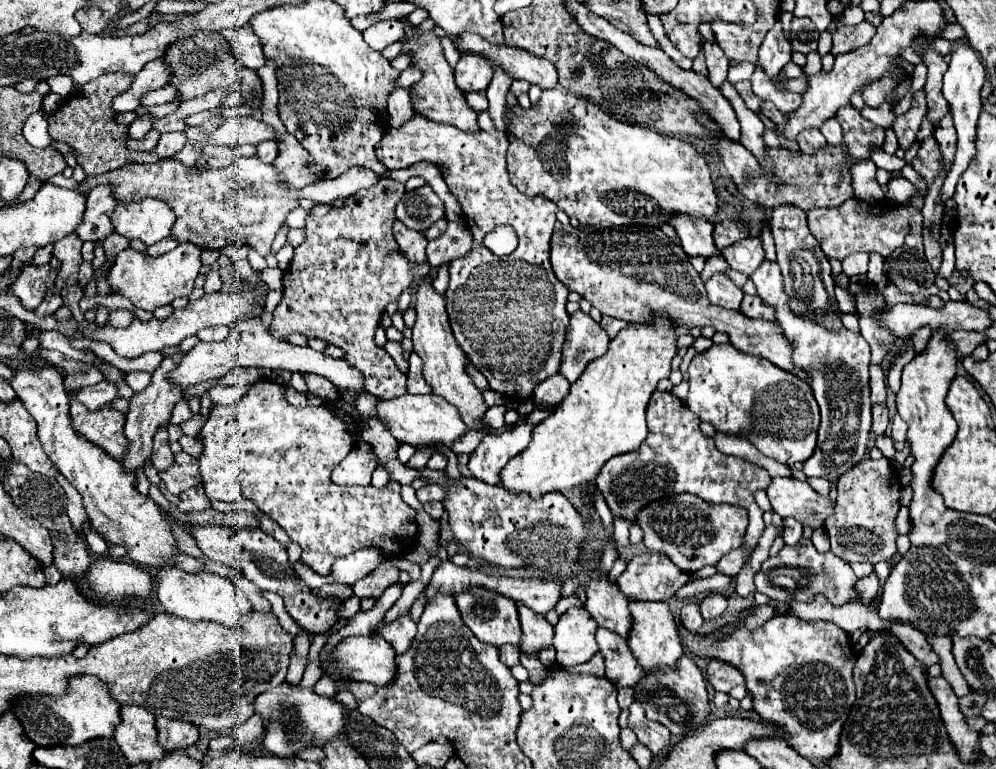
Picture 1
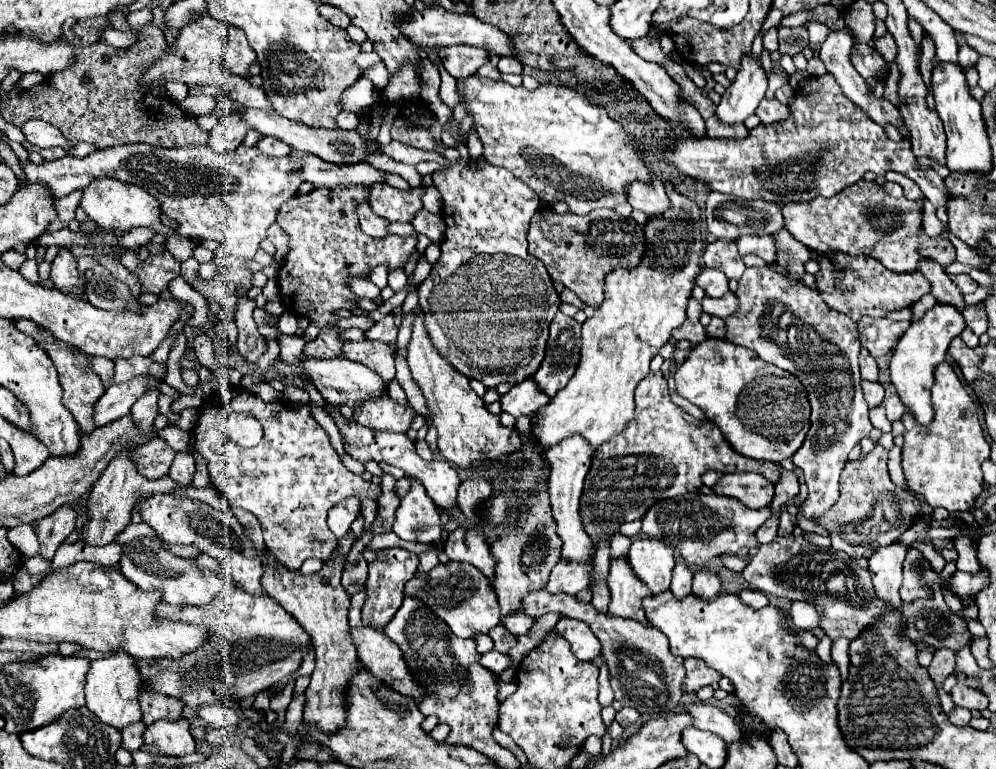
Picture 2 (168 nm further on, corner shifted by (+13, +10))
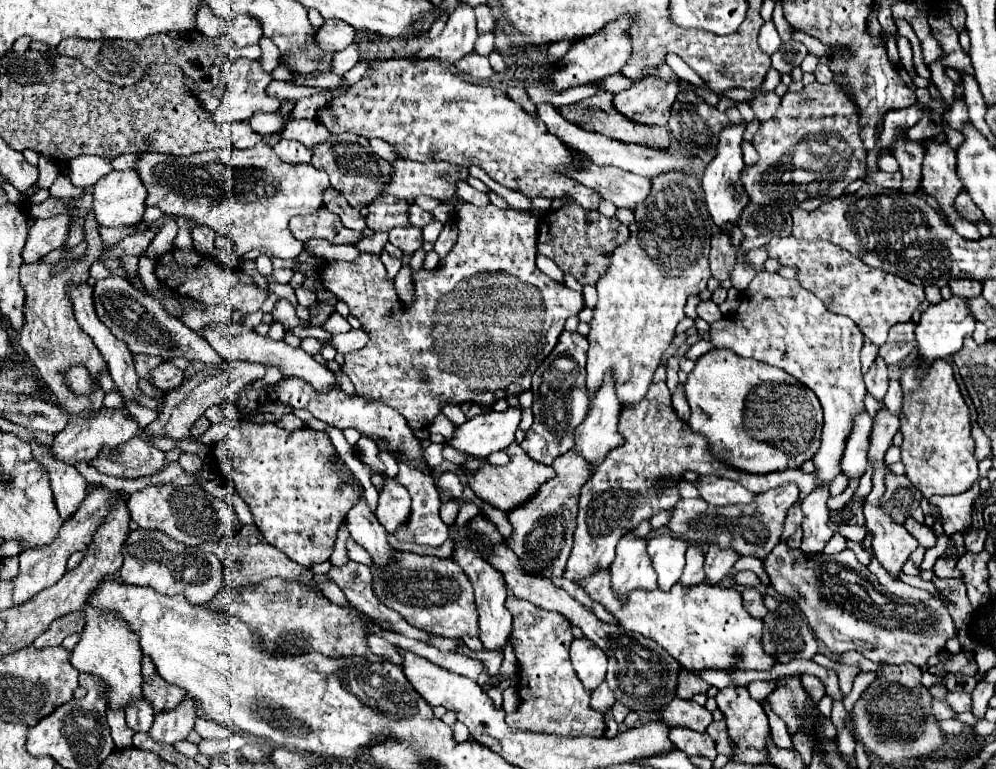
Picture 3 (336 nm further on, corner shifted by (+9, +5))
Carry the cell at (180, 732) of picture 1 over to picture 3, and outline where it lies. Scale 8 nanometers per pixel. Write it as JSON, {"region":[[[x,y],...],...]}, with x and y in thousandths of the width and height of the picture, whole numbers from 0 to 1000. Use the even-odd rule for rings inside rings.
{"region":[[[143,856],[143,858],[145,858],[143,861],[145,908],[153,915],[155,926],[175,923],[187,908],[187,900],[179,897],[179,892],[171,892],[169,887],[163,887],[163,882],[159,882],[159,874],[155,871],[155,863],[151,861],[151,856]]]}

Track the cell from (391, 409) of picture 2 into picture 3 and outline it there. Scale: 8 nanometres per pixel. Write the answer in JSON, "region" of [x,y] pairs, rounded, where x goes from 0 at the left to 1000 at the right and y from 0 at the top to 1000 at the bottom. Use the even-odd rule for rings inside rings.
{"region":[[[464,263],[458,268],[458,294],[460,294],[460,315],[456,317],[456,322],[450,328],[448,336],[444,336],[440,341],[440,346],[436,351],[420,351],[414,362],[416,362],[416,395],[412,401],[406,401],[406,395],[402,393],[396,372],[388,364],[388,349],[384,343],[382,336],[376,336],[373,330],[363,330],[357,341],[337,341],[333,346],[325,346],[321,354],[321,362],[325,367],[325,375],[329,375],[331,380],[335,380],[339,385],[339,390],[345,390],[351,401],[351,408],[355,408],[361,419],[363,427],[371,434],[371,445],[359,455],[359,458],[349,458],[345,460],[345,476],[343,484],[353,494],[353,499],[357,502],[357,512],[361,512],[365,520],[371,523],[384,523],[396,533],[400,533],[410,554],[414,559],[422,559],[428,557],[438,538],[442,538],[444,523],[454,523],[454,525],[464,525],[464,523],[472,523],[472,525],[486,525],[486,528],[494,528],[496,520],[500,518],[508,518],[512,512],[522,512],[526,507],[532,507],[532,497],[536,489],[536,481],[546,471],[546,466],[554,458],[554,453],[560,445],[562,432],[566,429],[566,419],[570,411],[578,411],[584,401],[586,401],[586,390],[584,382],[570,377],[568,372],[562,372],[560,367],[556,367],[554,362],[550,362],[548,356],[544,356],[538,346],[538,304],[540,304],[540,283],[532,276],[532,273],[518,273],[518,270],[510,270],[510,273],[502,273],[496,265],[488,265],[488,268],[478,268],[472,263]],[[422,492],[428,492],[430,499],[424,499]]]}

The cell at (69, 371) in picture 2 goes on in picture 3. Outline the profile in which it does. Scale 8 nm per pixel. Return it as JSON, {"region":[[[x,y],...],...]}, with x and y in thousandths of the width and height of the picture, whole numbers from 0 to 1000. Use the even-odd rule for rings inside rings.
{"region":[[[88,278],[84,294],[86,294],[86,315],[88,315],[84,341],[74,343],[74,346],[62,351],[60,356],[52,356],[52,346],[48,346],[48,343],[26,343],[20,349],[20,367],[22,367],[22,375],[26,380],[24,424],[20,432],[20,450],[26,458],[26,463],[32,468],[32,473],[36,476],[40,492],[46,497],[46,502],[58,518],[58,525],[70,538],[96,536],[102,531],[104,507],[100,505],[98,494],[104,484],[108,484],[106,468],[102,466],[102,460],[94,450],[94,445],[90,445],[86,432],[78,424],[78,419],[72,408],[70,390],[66,388],[66,367],[84,367],[88,362],[90,343],[94,343],[96,336],[100,333],[100,328],[104,325],[104,320],[100,315],[98,289],[96,289],[94,278]],[[78,473],[86,476],[90,492],[94,492],[96,502],[90,512],[74,512],[66,497],[66,484]]]}

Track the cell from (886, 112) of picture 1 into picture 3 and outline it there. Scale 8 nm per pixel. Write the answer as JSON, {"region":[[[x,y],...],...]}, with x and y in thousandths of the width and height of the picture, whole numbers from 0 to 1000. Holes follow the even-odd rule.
{"region":[[[938,179],[928,182],[926,244],[942,260],[952,289],[966,309],[984,309],[982,294],[976,289],[968,289],[968,283],[964,283],[958,273],[958,257],[962,255],[962,250],[966,250],[966,237],[958,226],[958,195],[952,185],[942,185]]]}

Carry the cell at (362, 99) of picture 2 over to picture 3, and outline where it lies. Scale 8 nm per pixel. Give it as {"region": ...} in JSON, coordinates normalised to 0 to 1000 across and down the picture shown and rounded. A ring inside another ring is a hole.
{"region":[[[237,23],[235,31],[229,36],[227,47],[235,55],[235,65],[243,65],[247,60],[259,57],[259,52],[263,49],[263,39],[259,39],[255,23]]]}

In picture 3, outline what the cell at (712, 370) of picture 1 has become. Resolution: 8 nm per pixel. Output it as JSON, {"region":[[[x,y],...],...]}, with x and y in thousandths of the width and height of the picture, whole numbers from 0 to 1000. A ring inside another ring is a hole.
{"region":[[[717,453],[701,466],[697,481],[687,497],[687,505],[689,520],[695,531],[691,554],[709,567],[717,596],[741,611],[749,611],[753,616],[771,616],[791,609],[803,609],[805,601],[813,598],[823,580],[823,562],[827,549],[823,523],[813,505],[805,502],[787,481],[769,476],[767,471],[757,471],[755,466],[745,466],[733,455]]]}

